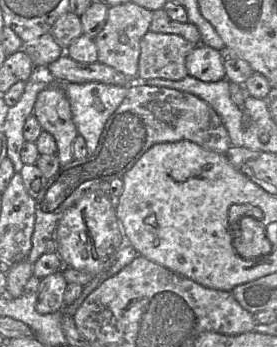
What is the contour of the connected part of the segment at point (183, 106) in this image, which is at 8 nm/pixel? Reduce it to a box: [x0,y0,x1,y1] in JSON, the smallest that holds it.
[26,85,232,264]

